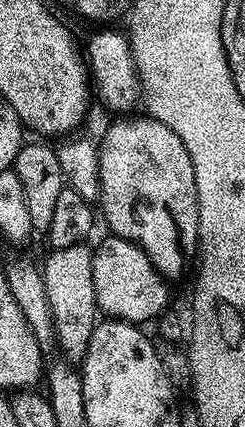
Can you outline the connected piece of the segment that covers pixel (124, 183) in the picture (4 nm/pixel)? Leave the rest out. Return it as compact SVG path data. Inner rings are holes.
M144 118L131 123L113 123L106 129L105 136L99 139L99 191L102 201L104 199L109 206L107 219L141 219L141 211L137 211L137 215L129 215L129 207L133 207L133 191L145 191L153 211L173 207L173 211L177 211L177 219L199 219L193 162L183 141L179 141L163 121ZM125 191L129 191L129 207L125 207Z

